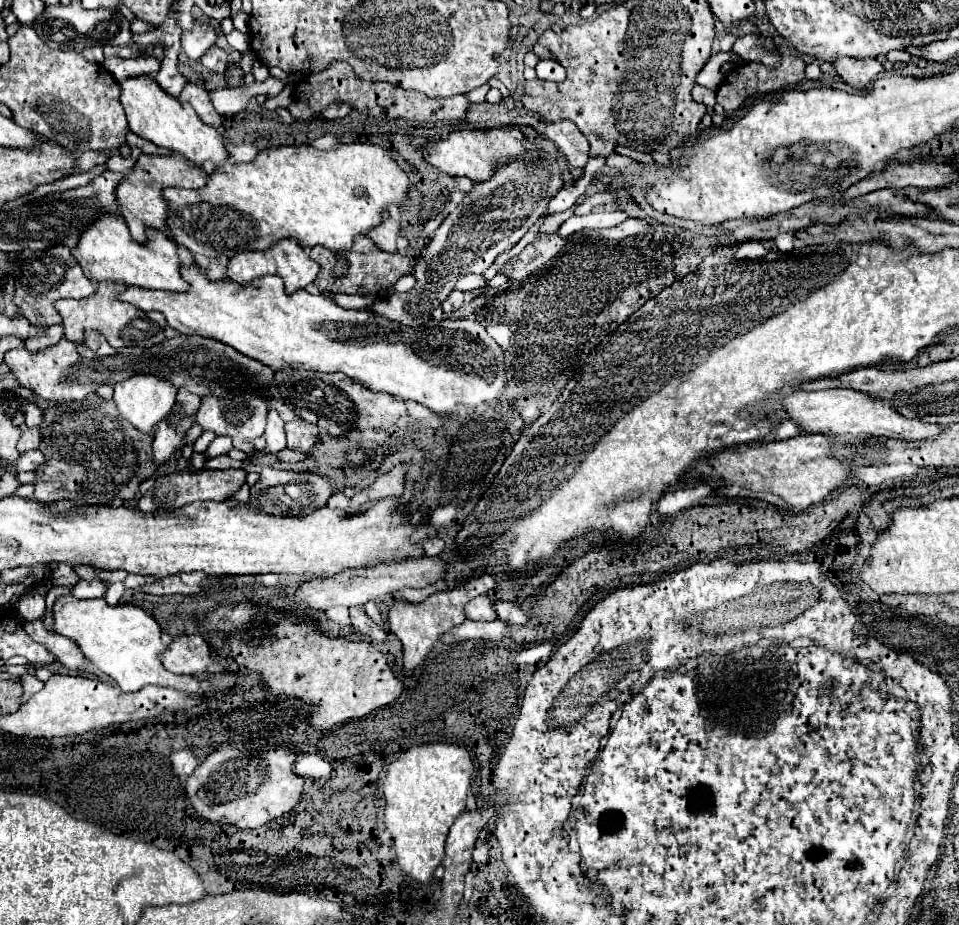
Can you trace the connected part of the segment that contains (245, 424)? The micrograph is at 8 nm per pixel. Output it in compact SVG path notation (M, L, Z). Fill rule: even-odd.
M231 388L229 396L226 398L215 398L215 396L205 396L201 400L201 408L197 412L197 424L203 430L211 430L217 436L229 436L233 440L233 446L237 450L243 450L245 454L253 454L253 438L263 436L266 419L269 413L271 400L259 400L259 394L243 388Z

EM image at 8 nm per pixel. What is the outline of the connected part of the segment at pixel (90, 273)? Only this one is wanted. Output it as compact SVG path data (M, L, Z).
M103 216L93 228L83 232L79 248L73 248L73 256L79 260L85 276L93 282L123 282L127 286L139 286L149 290L171 290L187 292L189 284L181 276L181 258L177 254L175 242L171 242L163 232L147 228L149 242L139 244L131 238L129 228L121 216Z

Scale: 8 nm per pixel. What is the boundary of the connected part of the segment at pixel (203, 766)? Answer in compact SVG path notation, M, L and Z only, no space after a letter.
M221 748L211 752L187 778L185 792L191 806L211 822L239 828L259 828L289 812L303 790L303 780L293 772L295 754L287 748L245 754L241 748Z

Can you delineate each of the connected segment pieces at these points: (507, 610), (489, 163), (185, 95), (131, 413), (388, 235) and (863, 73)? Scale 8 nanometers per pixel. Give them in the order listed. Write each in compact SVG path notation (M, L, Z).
M495 602L495 610L499 614L499 620L507 622L507 624L527 624L527 614L511 602Z
M491 128L491 130L455 130L449 134L447 140L435 140L429 142L423 148L423 156L429 164L441 168L449 176L465 176L473 182L485 182L499 166L503 166L509 160L517 160L525 152L525 136L517 128Z
M187 84L187 86L183 88L183 92L179 94L179 100L191 104L193 110L197 112L197 116L199 116L205 124L215 126L215 128L221 126L221 116L215 112L215 108L213 108L213 104L211 104L211 100L209 100L209 96L207 96L207 90L203 90L203 88L195 86L195 84Z
M133 376L115 384L113 402L119 414L139 432L153 434L157 424L171 414L177 388L153 376Z
M389 216L383 218L383 224L379 224L379 228L373 228L367 234L375 246L383 252L397 252L397 238L401 236L401 224Z
M839 58L835 60L837 74L855 90L867 90L879 74L885 72L883 64L877 58Z

